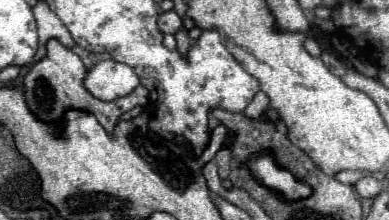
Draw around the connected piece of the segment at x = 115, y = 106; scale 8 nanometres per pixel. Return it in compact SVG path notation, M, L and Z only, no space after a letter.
M54 38L48 40L46 42L46 56L42 60L38 60L24 76L24 90L26 90L26 100L28 100L30 110L44 122L60 120L68 108L88 110L98 118L98 122L108 132L112 132L124 112L132 110L134 106L146 106L149 103L149 92L144 86L138 86L132 94L128 94L124 98L116 98L112 102L98 100L84 88L84 78L86 78L86 66L82 64L80 56L74 54L70 48L62 46L58 40L54 40Z

